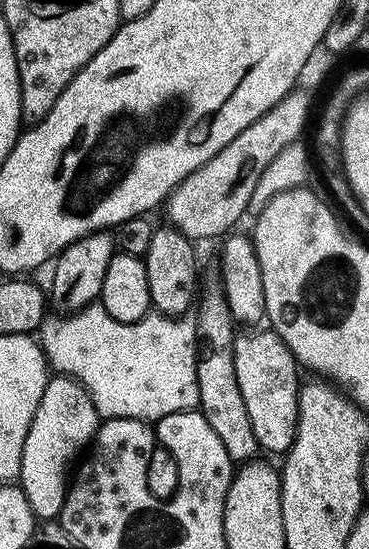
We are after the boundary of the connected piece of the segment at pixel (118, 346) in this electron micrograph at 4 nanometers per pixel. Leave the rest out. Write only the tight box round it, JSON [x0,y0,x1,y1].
[40,302,198,421]

